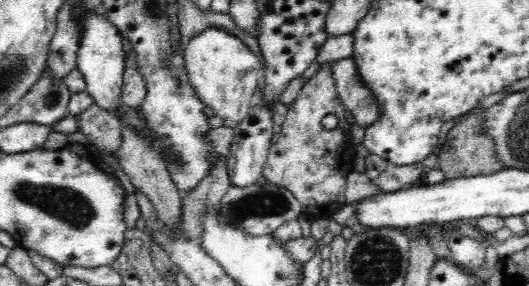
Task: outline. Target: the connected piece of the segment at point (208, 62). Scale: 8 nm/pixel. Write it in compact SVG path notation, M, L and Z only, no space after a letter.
M215 26L189 38L183 49L186 69L195 94L206 106L213 108L217 116L223 117L225 126L237 126L249 115L254 104L261 70L259 57L240 38Z

